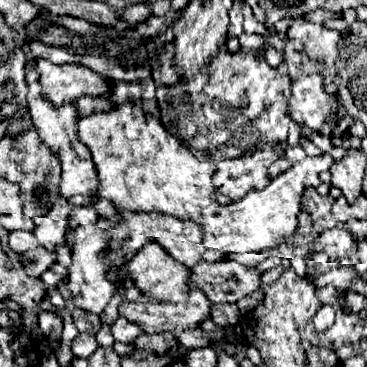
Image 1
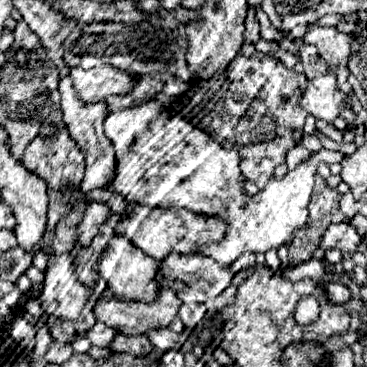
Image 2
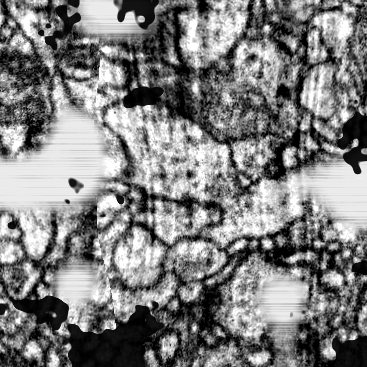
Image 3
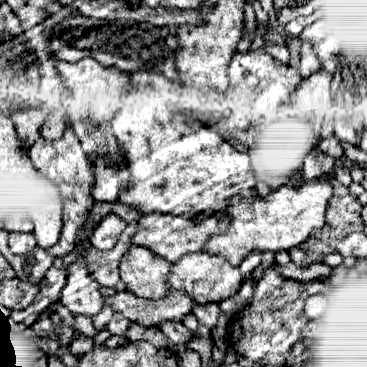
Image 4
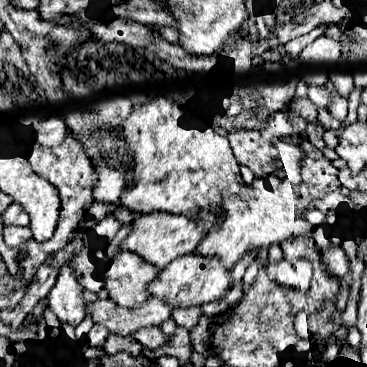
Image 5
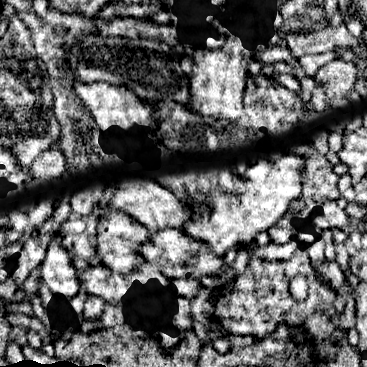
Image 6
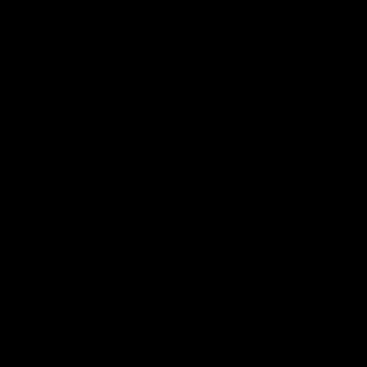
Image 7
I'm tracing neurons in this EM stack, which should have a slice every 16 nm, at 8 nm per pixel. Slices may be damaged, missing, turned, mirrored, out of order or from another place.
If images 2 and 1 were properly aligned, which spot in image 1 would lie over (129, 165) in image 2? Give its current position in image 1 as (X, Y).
(109, 170)

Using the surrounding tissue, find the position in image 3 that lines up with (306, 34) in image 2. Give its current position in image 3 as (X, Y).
(311, 16)

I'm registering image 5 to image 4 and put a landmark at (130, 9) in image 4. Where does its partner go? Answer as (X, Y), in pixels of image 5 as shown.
(150, 38)

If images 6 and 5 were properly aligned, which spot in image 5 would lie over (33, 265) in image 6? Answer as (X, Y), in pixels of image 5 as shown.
(43, 293)

